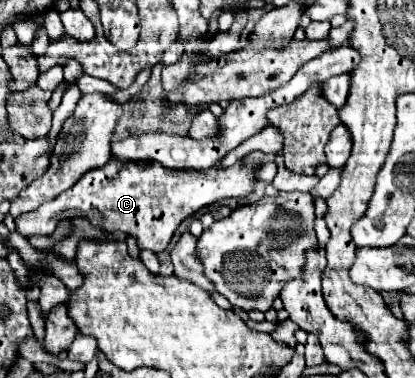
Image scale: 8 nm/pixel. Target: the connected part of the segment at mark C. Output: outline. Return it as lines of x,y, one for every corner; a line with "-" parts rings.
110,159
102,169
86,173
74,187
58,195
54,201
42,203
36,211
16,217
16,231
20,235
50,236
56,230
58,221
66,217
88,217
92,225
104,227
108,231
124,231
136,237
140,249
150,249
162,253
178,225
220,199
226,197
248,197
254,191
256,171
262,161
238,159
234,165
224,167
216,161
210,169
166,169
158,161
134,161
134,171
126,171
124,163

